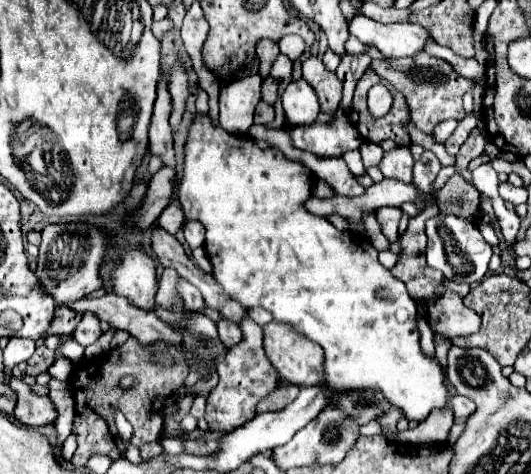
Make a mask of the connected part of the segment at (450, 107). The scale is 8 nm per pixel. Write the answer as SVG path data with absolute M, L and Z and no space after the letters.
M418 51L414 57L382 57L370 63L370 69L392 83L400 93L404 93L410 113L412 113L412 125L420 129L422 133L432 133L432 129L446 121L446 119L464 119L464 107L462 97L474 89L474 81L458 75L454 67L444 61L426 55L424 51Z

